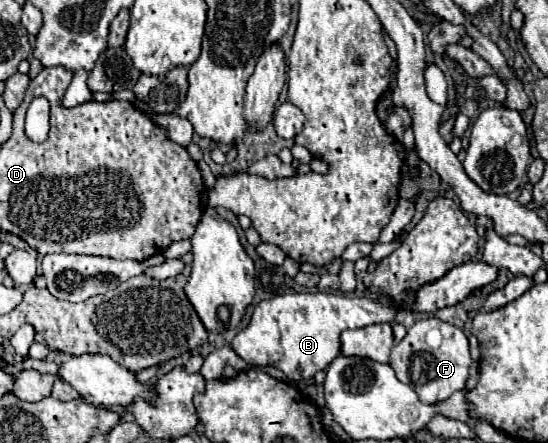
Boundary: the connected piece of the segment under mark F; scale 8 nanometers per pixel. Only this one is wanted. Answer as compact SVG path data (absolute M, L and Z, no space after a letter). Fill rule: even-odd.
M439 318L419 320L409 328L407 336L393 346L389 364L401 382L411 384L415 388L423 404L437 404L441 400L447 400L453 392L465 388L469 378L469 366L471 366L469 340L457 326L447 324ZM431 332L439 332L441 336L439 344L429 342Z

